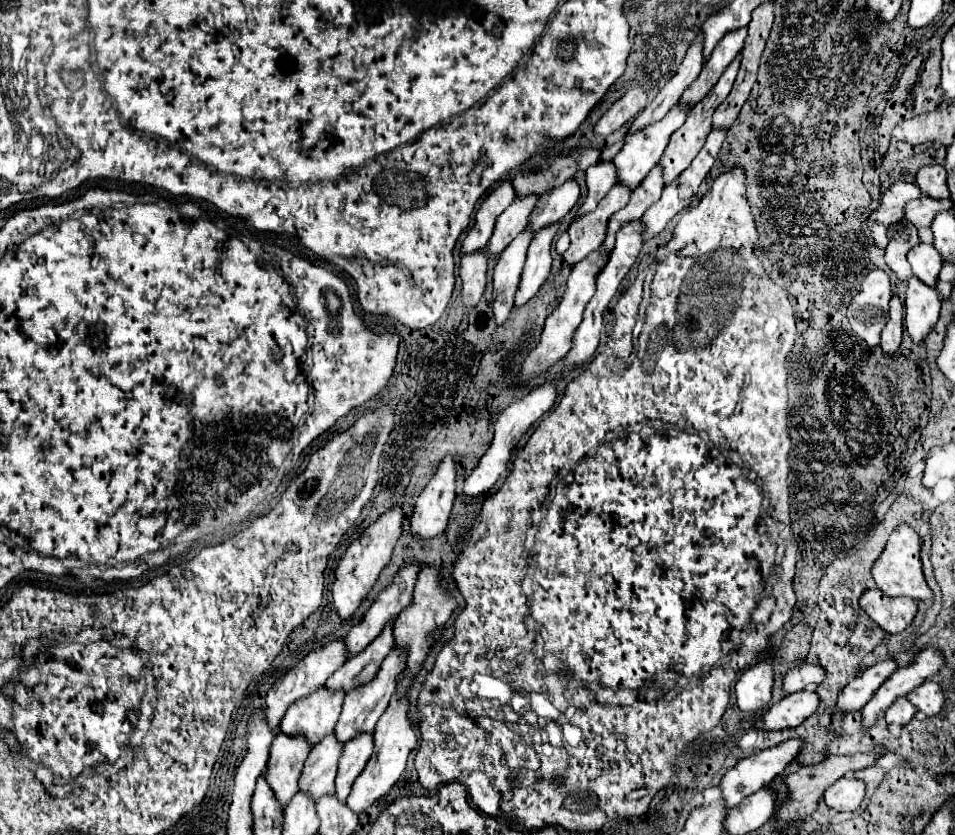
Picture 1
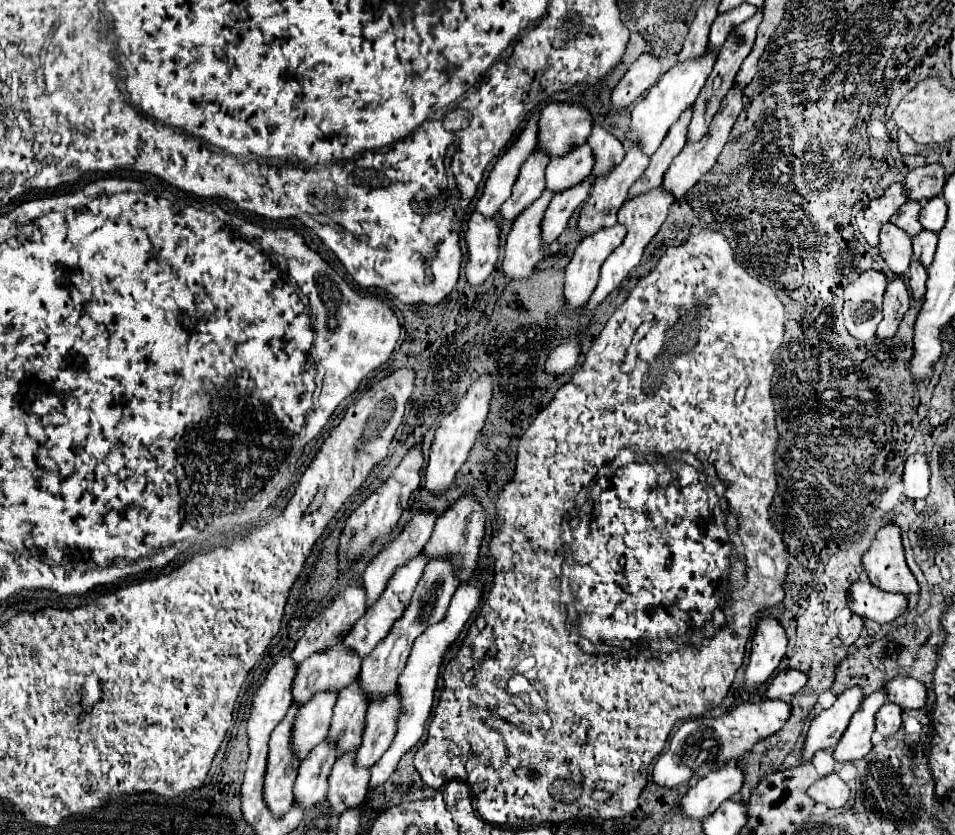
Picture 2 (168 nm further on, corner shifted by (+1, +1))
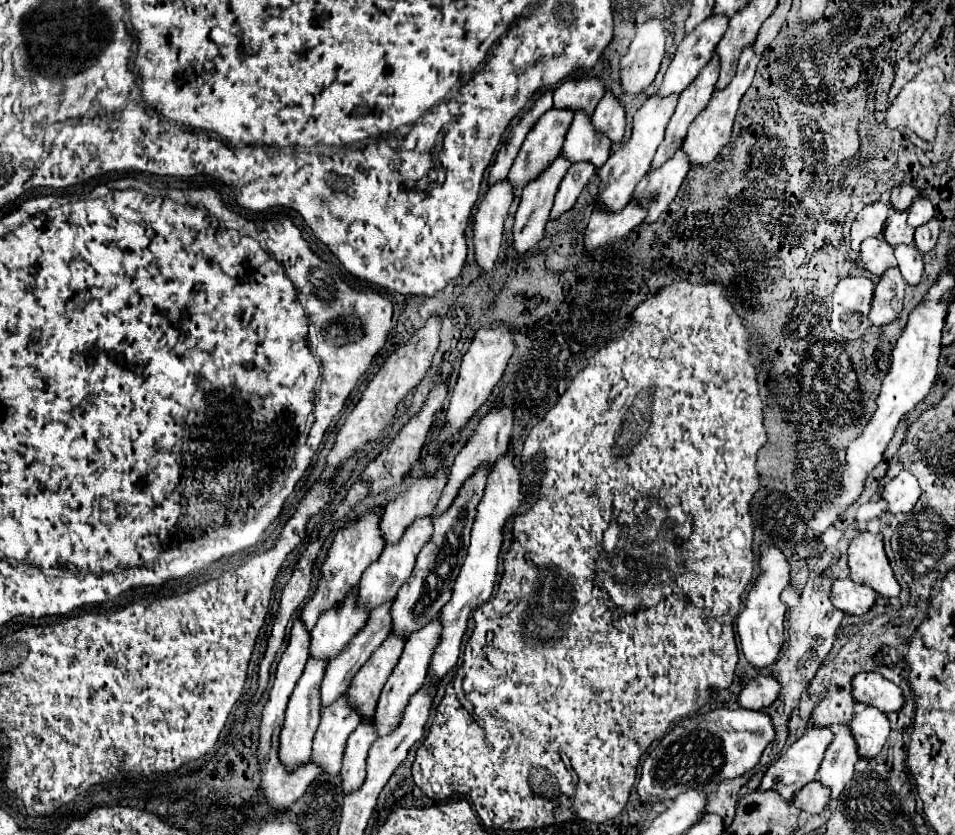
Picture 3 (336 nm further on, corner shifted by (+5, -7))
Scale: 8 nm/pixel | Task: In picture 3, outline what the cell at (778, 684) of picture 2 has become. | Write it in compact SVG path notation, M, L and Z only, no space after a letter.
M756 676L738 694L738 704L748 710L762 710L778 698L778 692L780 684L772 676Z

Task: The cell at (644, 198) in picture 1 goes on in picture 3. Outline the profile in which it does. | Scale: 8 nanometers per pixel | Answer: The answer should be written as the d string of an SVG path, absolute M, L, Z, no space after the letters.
M714 52L710 62L700 70L700 74L680 94L678 106L666 128L666 138L654 156L652 168L656 168L658 164L664 164L664 160L668 160L674 154L674 148L678 148L678 144L682 144L682 140L686 136L686 128L690 126L690 120L694 120L694 116L698 116L698 112L706 106L706 100L710 100L710 96L714 92L714 86L718 80L718 68L720 68L720 58Z

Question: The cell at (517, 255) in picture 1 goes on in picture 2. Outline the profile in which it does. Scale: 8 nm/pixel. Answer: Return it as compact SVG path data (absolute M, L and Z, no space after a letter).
M544 190L544 194L534 202L518 220L512 224L512 230L506 238L504 246L504 260L502 260L502 272L506 280L526 280L532 276L536 264L544 258L544 252L554 254L560 250L560 244L554 242L550 248L542 248L540 240L540 220L550 204L552 196Z

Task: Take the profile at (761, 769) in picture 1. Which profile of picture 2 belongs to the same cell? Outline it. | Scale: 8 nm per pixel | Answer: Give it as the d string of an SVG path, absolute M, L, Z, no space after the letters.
M722 766L692 786L682 798L682 814L688 818L712 816L718 806L736 796L744 786L744 770L740 766Z

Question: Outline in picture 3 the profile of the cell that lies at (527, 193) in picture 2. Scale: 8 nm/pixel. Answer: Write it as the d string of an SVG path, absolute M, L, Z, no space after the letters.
M550 108L546 114L542 114L542 118L528 132L528 136L514 160L514 168L510 168L510 174L508 174L508 180L514 184L516 192L520 192L522 184L528 184L530 180L534 180L534 176L538 176L550 164L550 160L554 160L554 156L558 156L558 152L562 150L562 144L564 144L564 136L572 124L572 116L574 116L574 110L570 110L570 108L562 108L562 110Z

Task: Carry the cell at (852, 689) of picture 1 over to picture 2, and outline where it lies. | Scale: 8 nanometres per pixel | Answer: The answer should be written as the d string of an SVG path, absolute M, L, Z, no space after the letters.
M848 688L842 694L838 694L836 702L820 712L808 730L806 736L806 748L804 748L804 760L810 762L810 758L814 756L816 750L824 750L828 746L838 744L838 740L842 738L852 714L860 708L864 700L864 688Z

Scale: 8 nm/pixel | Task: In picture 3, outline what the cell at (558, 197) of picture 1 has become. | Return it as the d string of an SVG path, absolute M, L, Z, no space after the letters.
M578 110L566 134L562 154L572 164L578 160L590 160L596 168L600 168L610 156L610 146L612 146L610 138L594 128L592 118L586 112Z

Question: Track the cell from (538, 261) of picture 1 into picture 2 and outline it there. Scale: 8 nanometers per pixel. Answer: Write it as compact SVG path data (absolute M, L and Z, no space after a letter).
M586 178L586 184L578 184L578 188L570 188L570 192L562 192L562 196L554 196L546 208L542 218L542 240L544 244L552 244L566 228L574 210L588 198L588 190L592 180Z

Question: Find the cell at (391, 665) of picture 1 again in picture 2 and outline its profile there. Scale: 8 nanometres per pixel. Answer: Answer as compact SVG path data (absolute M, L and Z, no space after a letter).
M440 558L440 560L434 560L426 566L422 580L416 586L412 602L406 608L404 616L392 628L390 636L386 636L386 640L382 640L382 644L378 644L378 648L374 648L374 652L362 660L358 680L360 680L362 690L368 692L370 702L380 702L390 692L396 690L396 680L406 666L406 660L408 660L408 654L410 654L414 640L420 636L420 632L424 632L428 626L440 622L446 616L446 608L448 608L450 598L456 592L456 588L458 588L458 578L454 576L454 566L450 560Z

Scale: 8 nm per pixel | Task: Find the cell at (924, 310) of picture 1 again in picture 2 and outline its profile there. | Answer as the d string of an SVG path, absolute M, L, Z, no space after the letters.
M912 260L910 264L910 292L912 292L912 298L916 302L920 302L926 294L926 270L922 268L922 264L918 264L918 260Z

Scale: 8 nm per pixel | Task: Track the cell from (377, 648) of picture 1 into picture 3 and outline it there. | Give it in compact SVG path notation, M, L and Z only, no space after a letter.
M418 518L414 520L402 534L402 538L396 544L390 544L382 550L382 554L378 556L376 562L372 562L366 572L360 578L360 604L364 608L376 608L378 604L382 604L382 600L390 600L390 596L396 596L398 588L404 584L404 580L410 578L410 572L414 570L414 560L418 556L418 548L422 548L422 544L426 544L426 540L430 540L430 532L432 532L432 520L426 518Z

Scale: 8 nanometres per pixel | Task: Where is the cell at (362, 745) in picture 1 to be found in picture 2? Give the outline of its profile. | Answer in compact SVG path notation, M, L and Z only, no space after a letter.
M392 692L382 700L382 704L370 704L366 712L366 726L362 734L362 744L356 750L356 766L370 768L380 758L382 752L394 740L394 720L398 718L398 696Z

